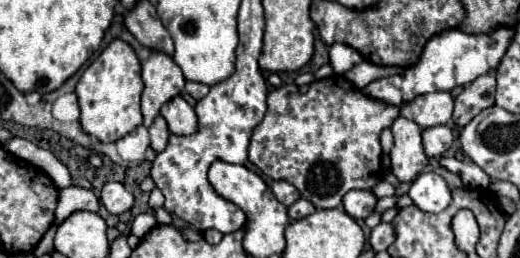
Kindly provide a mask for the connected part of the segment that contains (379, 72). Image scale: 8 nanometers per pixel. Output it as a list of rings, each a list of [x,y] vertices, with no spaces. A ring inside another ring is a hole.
[[[363,61],[359,65],[355,65],[351,71],[345,73],[345,77],[355,83],[355,87],[363,89],[367,83],[375,81],[375,79],[381,79],[381,77],[387,77],[387,75],[393,75],[393,73],[399,73],[403,67],[383,67],[383,65],[375,65],[371,61]]]

